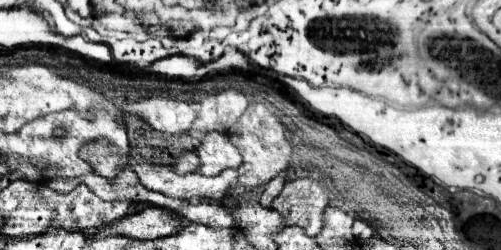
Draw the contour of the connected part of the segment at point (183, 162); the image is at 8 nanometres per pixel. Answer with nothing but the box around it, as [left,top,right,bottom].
[171,152,199,174]

